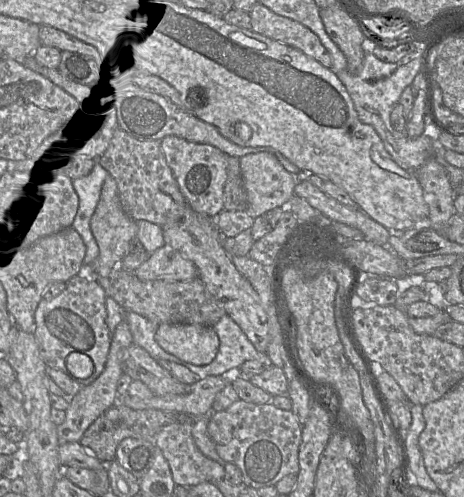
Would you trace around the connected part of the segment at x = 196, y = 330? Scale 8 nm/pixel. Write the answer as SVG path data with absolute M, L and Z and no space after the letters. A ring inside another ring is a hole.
M162 323L158 324L155 340L166 352L197 366L211 363L219 349L212 326Z

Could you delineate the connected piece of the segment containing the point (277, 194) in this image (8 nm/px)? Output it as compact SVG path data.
M267 152L246 154L239 158L243 186L247 195L246 211L256 218L272 209L286 206L294 193L298 178L289 173L277 160Z

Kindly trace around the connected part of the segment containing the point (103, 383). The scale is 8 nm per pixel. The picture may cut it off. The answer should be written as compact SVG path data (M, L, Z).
M123 319L111 334L111 342L104 370L93 382L82 386L79 392L71 398L65 411L65 420L57 426L59 445L68 442L79 442L86 429L104 411L118 403L117 383L123 373L121 369L121 357L124 350L131 344L133 344L132 334L127 321Z

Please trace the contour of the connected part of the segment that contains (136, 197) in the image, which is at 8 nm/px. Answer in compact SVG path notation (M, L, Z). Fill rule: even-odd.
M115 131L97 163L116 181L121 207L133 220L164 226L181 221L187 214L188 203L166 163L160 141L139 141Z

